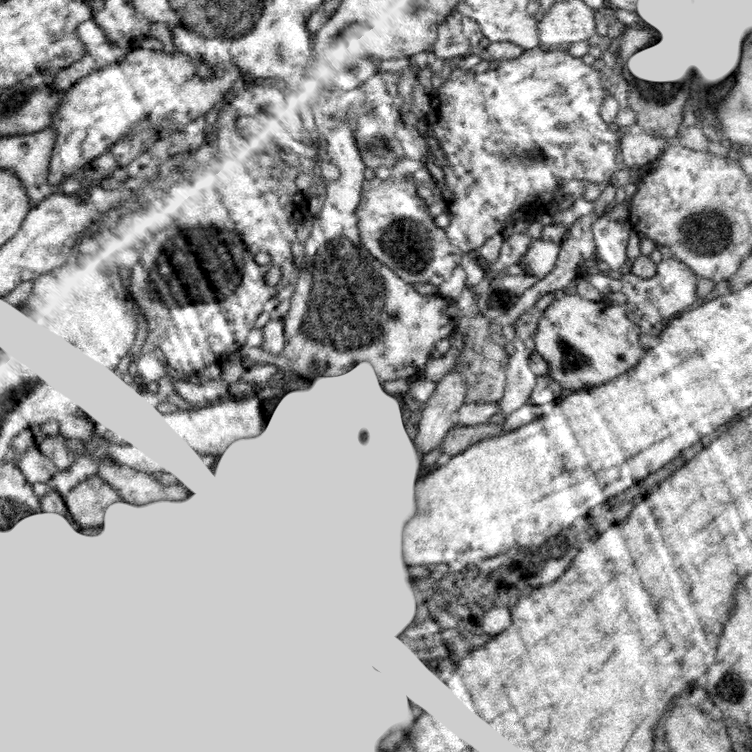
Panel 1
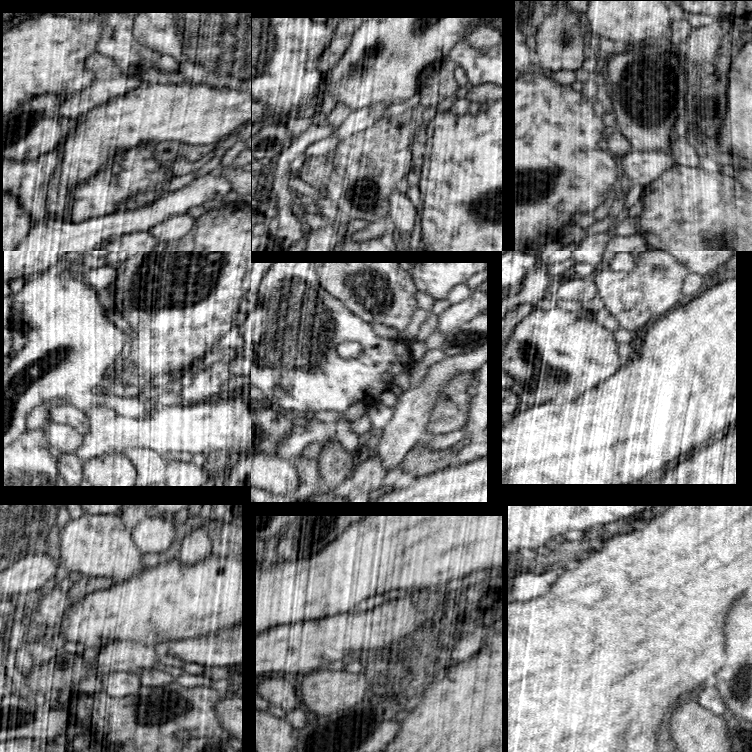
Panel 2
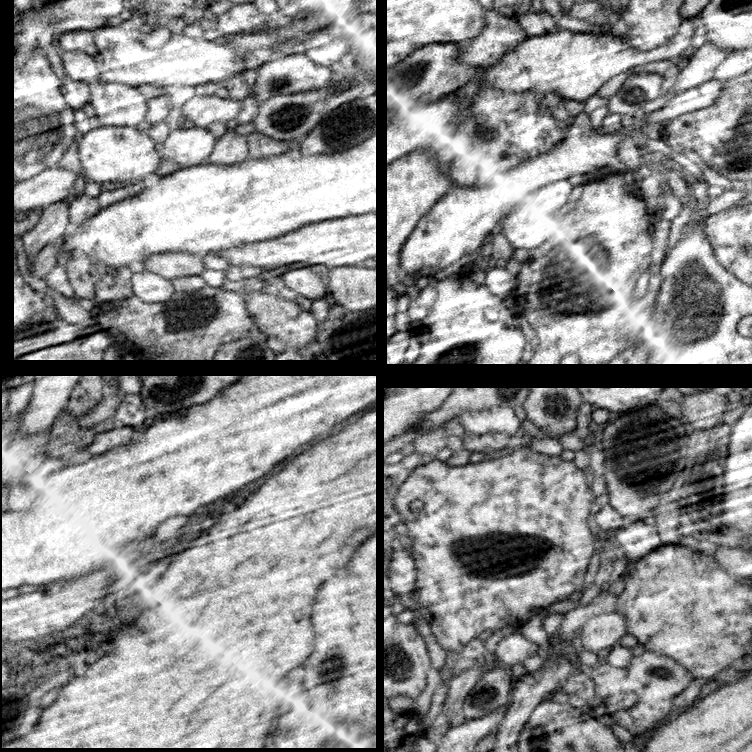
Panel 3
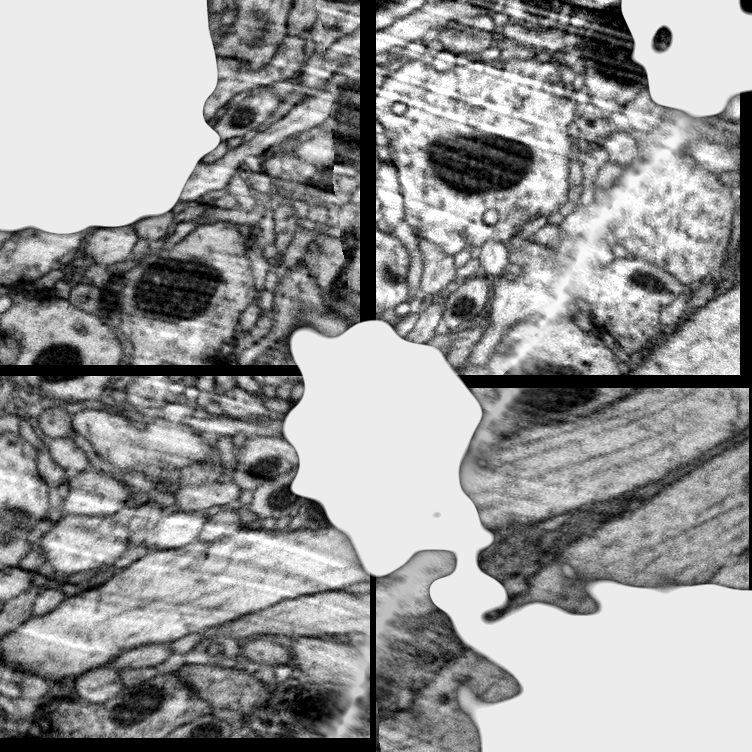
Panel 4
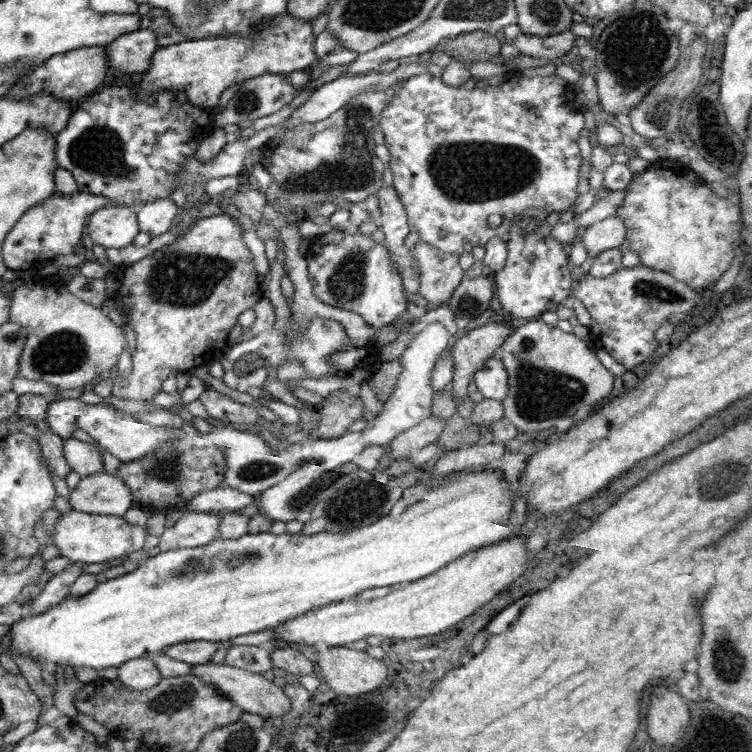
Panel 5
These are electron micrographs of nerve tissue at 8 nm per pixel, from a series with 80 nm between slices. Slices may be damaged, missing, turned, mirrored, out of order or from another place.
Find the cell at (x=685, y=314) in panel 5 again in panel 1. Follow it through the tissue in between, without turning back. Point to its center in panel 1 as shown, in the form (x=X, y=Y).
(x=674, y=290)

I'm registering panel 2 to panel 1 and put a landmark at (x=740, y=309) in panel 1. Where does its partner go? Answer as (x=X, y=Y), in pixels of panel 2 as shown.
(x=727, y=304)

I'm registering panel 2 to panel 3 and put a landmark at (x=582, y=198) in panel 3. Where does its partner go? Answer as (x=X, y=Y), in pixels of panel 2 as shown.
(x=202, y=231)

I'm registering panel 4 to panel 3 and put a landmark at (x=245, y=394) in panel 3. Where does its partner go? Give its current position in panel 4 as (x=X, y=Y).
(x=640, y=403)

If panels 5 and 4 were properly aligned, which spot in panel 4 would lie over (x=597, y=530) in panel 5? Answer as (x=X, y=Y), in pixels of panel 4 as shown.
(x=623, y=522)

